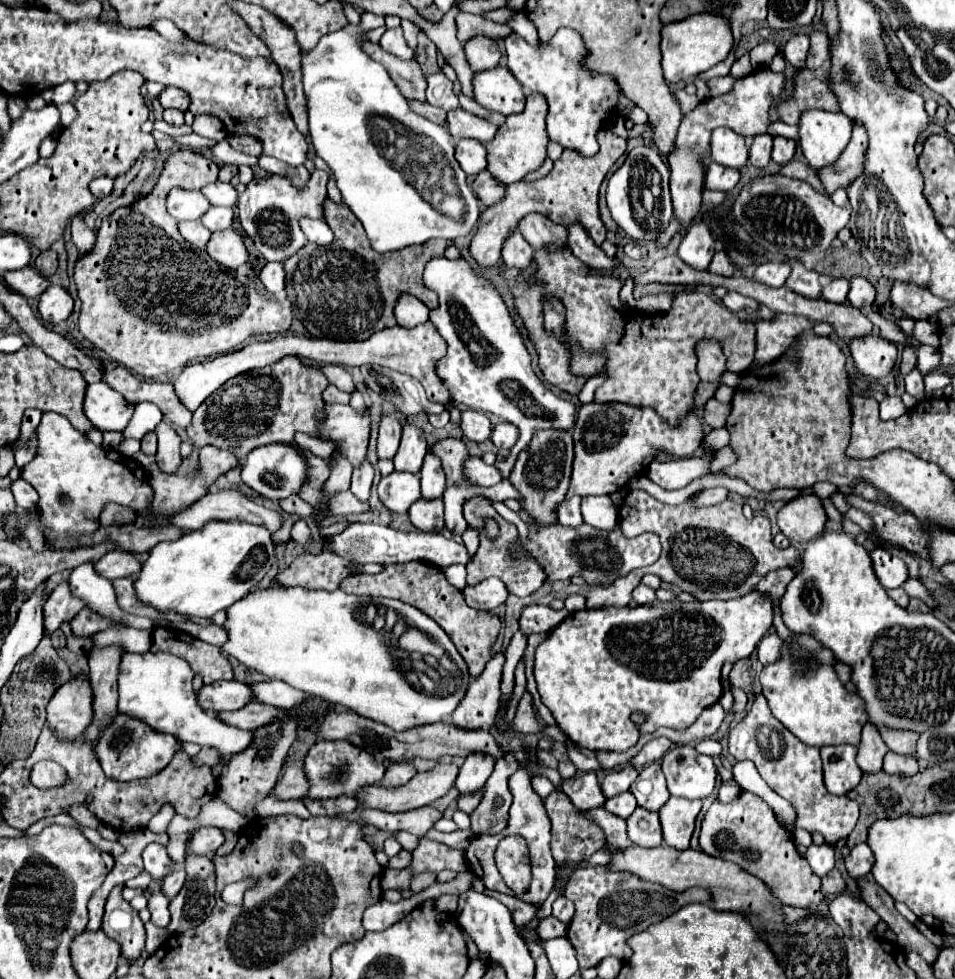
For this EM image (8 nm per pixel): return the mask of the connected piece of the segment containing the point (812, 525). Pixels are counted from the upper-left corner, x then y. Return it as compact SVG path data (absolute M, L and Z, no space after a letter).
M801 494L779 510L777 522L791 544L807 544L825 532L827 514L817 496Z

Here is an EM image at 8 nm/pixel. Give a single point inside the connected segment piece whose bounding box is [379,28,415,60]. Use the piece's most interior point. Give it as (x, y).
(392, 41)

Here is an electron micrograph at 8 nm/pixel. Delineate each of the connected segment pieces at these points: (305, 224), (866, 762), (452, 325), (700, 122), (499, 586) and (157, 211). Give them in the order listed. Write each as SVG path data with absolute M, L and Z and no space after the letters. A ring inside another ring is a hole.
M301 218L301 230L305 232L309 242L315 242L319 246L327 246L333 240L333 232L323 220L313 220L313 218Z
M865 724L863 734L861 734L861 744L859 744L859 754L857 754L859 768L867 774L879 772L883 766L883 756L887 752L889 748L885 746L879 730L871 724Z
M445 256L431 258L423 272L423 284L439 296L439 306L437 310L431 310L429 320L449 344L447 356L437 364L437 374L449 386L453 400L465 408L501 416L521 432L511 454L495 464L503 478L507 478L517 454L529 446L537 430L573 430L575 406L573 402L555 396L537 378L525 338L511 318L505 298L469 260L449 260Z
M759 68L759 70L753 70L749 76L737 80L731 92L721 94L717 98L707 98L699 102L695 110L683 116L677 138L675 138L673 154L667 156L667 162L671 168L673 208L679 220L683 222L683 226L691 224L691 220L697 216L701 206L701 190L703 190L703 180L707 170L705 160L709 158L711 132L719 126L727 126L741 136L765 134L769 128L769 108L781 98L785 84L787 84L787 78L783 72L777 74L777 72L771 72L769 68Z
M489 578L489 580L479 582L475 586L465 586L463 596L471 608L489 612L489 610L501 606L507 600L509 592L499 578Z
M179 150L165 162L165 170L161 172L155 188L139 202L121 206L107 216L97 230L93 250L85 256L79 256L75 262L73 278L75 284L79 284L77 290L83 302L79 314L81 334L113 360L125 364L143 378L157 378L199 358L233 352L247 336L275 332L283 334L291 326L293 314L289 300L281 304L273 298L261 296L257 290L251 290L245 272L241 278L241 270L229 270L213 262L205 250L185 242L177 230L175 218L171 218L165 210L165 198L171 188L201 190L205 184L217 180L217 172L219 166L213 160L207 160L191 150Z

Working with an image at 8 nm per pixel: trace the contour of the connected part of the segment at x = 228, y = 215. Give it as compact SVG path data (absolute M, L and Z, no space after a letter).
M211 206L207 210L205 216L201 216L201 222L211 230L211 232L219 232L231 226L233 220L233 208L215 208Z

